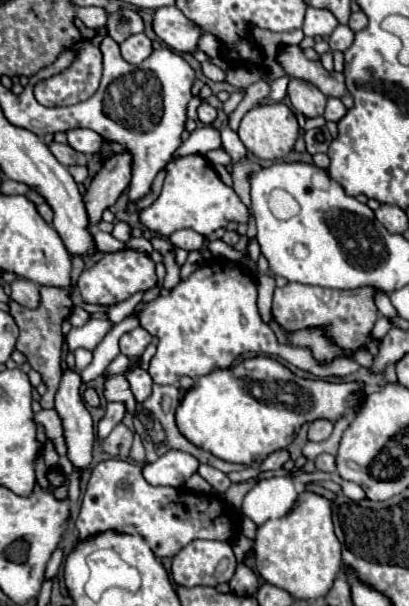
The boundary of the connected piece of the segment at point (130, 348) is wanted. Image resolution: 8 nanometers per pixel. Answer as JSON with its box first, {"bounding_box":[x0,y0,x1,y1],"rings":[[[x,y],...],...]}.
{"bounding_box":[120,327,152,359],"rings":[[[136,327],[134,331],[128,331],[128,333],[124,333],[124,335],[120,337],[120,351],[122,351],[126,357],[134,359],[134,357],[140,357],[140,355],[142,355],[142,351],[146,349],[146,345],[148,345],[150,341],[152,341],[152,335],[150,335],[146,329]]]}

